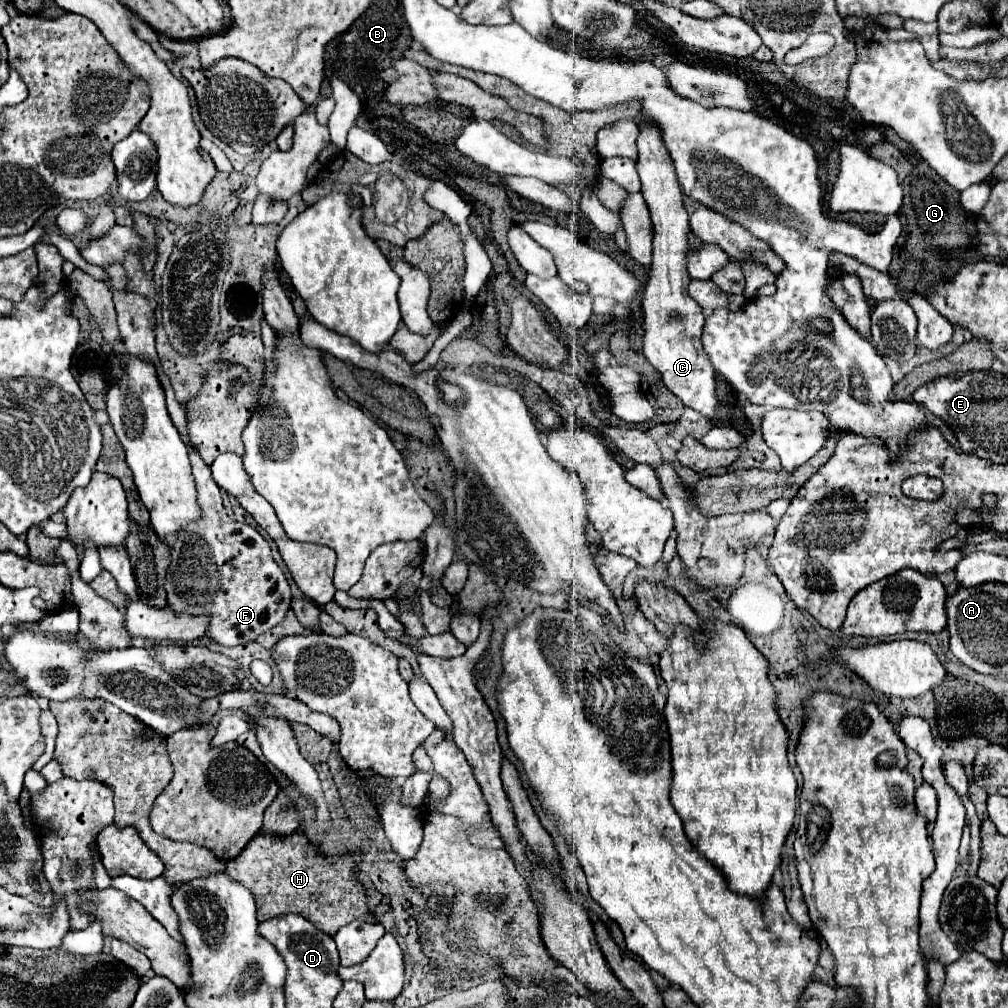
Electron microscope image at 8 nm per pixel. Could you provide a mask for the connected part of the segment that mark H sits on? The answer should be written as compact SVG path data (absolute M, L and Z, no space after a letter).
M260 832L250 840L248 848L244 848L238 858L228 860L226 866L230 876L252 890L260 922L284 914L300 914L332 936L338 928L350 924L350 920L378 920L370 916L364 890L354 880L354 860L346 856L328 864L316 854L302 832L294 832L294 836L288 836L286 840Z

